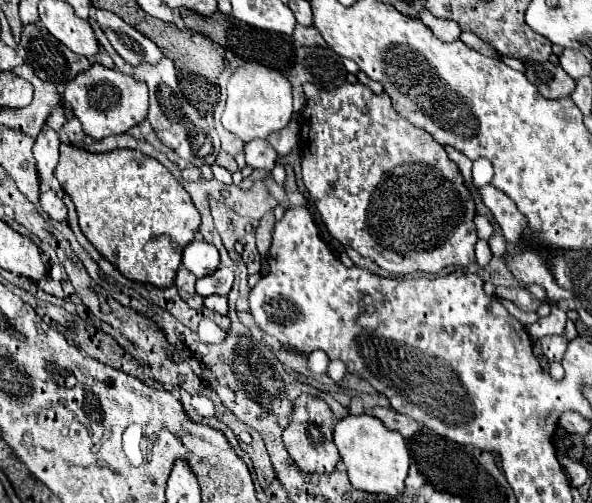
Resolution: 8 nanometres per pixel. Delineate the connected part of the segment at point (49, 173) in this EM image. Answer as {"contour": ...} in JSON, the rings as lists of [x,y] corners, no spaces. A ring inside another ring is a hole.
{"contour":[[[45,125],[41,129],[41,133],[37,135],[37,139],[35,139],[33,157],[37,161],[37,173],[39,173],[39,177],[43,181],[49,181],[51,191],[55,191],[63,199],[65,197],[65,191],[59,185],[59,181],[55,179],[55,175],[53,175],[53,169],[55,169],[55,165],[59,161],[59,145],[61,145],[59,133],[55,133],[53,129],[49,129]]]}

